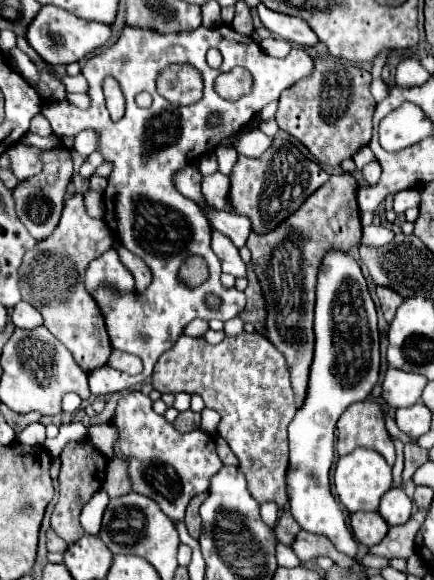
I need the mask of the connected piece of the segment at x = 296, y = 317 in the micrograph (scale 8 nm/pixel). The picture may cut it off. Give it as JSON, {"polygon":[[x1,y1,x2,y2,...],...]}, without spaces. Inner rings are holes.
{"polygon":[[332,175,304,205,268,235,252,233,246,247,252,251,252,265,268,303,266,337,286,357,298,407,306,397,308,373,314,355,314,289,316,273,328,251,348,251,360,241,362,225,356,203,358,181,354,175]]}

